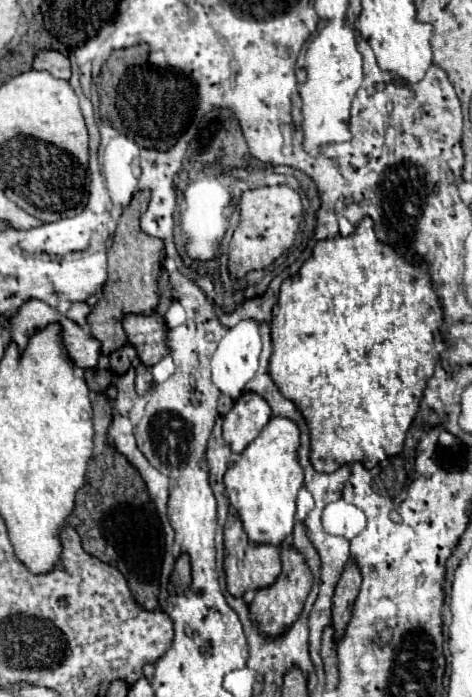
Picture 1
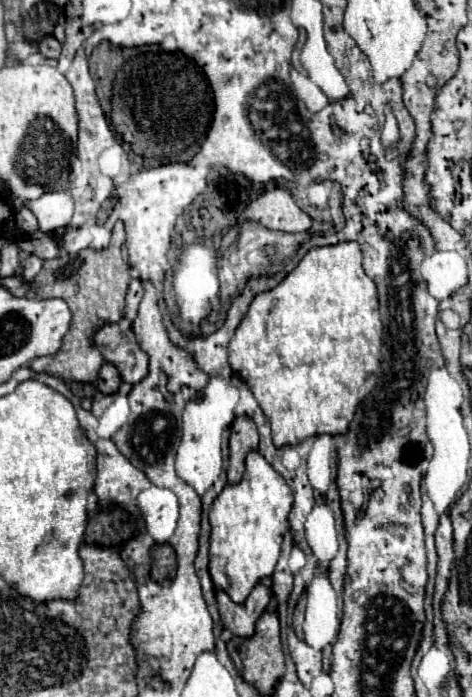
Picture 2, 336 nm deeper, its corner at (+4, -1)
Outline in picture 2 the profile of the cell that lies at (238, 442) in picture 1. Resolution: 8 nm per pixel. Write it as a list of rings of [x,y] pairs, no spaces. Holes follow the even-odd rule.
[[[240,416],[232,424],[230,434],[230,466],[228,466],[228,482],[236,484],[244,474],[244,458],[250,450],[258,448],[258,430],[254,422],[246,416]]]

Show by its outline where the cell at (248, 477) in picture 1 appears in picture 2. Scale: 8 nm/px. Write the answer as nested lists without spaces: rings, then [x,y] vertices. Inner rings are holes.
[[[252,450],[246,456],[246,470],[238,484],[228,484],[210,508],[210,564],[208,572],[212,584],[224,590],[232,602],[244,602],[250,590],[262,580],[272,576],[282,534],[290,528],[288,514],[292,508],[292,490],[286,480],[266,462],[266,458]]]

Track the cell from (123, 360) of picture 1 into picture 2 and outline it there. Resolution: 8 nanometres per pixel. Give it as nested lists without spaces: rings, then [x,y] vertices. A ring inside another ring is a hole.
[[[102,364],[102,368],[100,368],[100,376],[98,376],[98,382],[96,382],[96,386],[98,386],[98,390],[102,392],[102,394],[114,394],[114,392],[118,392],[118,386],[120,386],[120,374],[118,374],[118,370],[112,366],[112,364]]]

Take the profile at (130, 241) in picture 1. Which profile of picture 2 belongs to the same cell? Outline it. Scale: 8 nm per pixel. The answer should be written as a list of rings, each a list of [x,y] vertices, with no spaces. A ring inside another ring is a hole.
[[[116,236],[108,248],[104,250],[82,250],[78,254],[60,252],[60,256],[52,260],[44,260],[42,270],[30,282],[30,290],[36,298],[62,298],[68,302],[72,312],[70,330],[62,340],[62,348],[54,356],[34,358],[30,362],[30,370],[46,372],[60,380],[76,380],[76,382],[96,382],[98,370],[104,362],[100,350],[94,346],[94,332],[110,322],[118,322],[124,310],[124,298],[130,284],[130,264],[124,240]],[[74,282],[76,282],[76,298],[74,298]]]

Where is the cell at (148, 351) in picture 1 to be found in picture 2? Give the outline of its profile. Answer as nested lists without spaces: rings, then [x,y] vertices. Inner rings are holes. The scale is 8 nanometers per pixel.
[[[118,324],[110,326],[104,336],[104,344],[100,346],[100,330],[94,336],[98,350],[102,352],[104,360],[118,368],[120,378],[128,384],[138,384],[148,374],[148,356],[140,350],[134,332],[126,330],[120,332]]]

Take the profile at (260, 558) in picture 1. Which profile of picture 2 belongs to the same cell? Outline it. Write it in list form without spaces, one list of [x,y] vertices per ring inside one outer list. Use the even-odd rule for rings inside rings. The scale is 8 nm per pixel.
[[[256,584],[256,588],[250,592],[244,604],[234,604],[222,590],[216,592],[216,602],[220,610],[220,618],[226,630],[230,630],[234,636],[250,638],[254,634],[254,624],[260,618],[260,614],[266,610],[272,594],[266,584]]]

